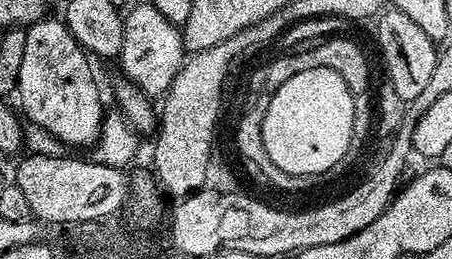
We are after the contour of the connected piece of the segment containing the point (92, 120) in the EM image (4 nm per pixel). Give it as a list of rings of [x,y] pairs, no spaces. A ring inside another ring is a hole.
[[[41,16],[26,29],[26,53],[22,56],[22,72],[18,99],[29,123],[40,125],[68,148],[91,147],[100,136],[106,110],[100,107],[100,90],[92,75],[89,55],[74,40],[68,26],[59,17]]]

